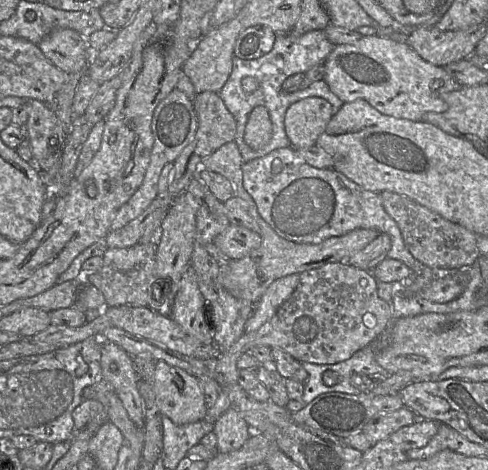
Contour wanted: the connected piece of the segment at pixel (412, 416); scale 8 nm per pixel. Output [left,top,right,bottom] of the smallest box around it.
[363,406,416,446]

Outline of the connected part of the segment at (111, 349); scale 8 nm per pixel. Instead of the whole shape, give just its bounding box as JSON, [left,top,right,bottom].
[100,341,145,429]

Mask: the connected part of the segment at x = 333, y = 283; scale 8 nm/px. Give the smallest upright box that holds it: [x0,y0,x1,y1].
[214,262,392,386]

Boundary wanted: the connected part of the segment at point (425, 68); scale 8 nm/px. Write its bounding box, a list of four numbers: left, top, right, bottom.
[324,35,462,121]

